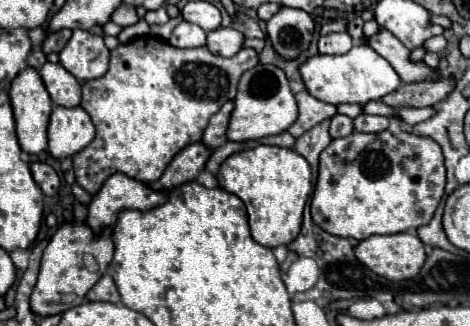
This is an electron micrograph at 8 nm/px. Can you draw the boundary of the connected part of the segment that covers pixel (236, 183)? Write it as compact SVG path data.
M256 146L226 158L218 172L220 188L236 194L248 210L252 238L268 248L290 244L302 224L304 206L312 194L310 164L290 148Z

